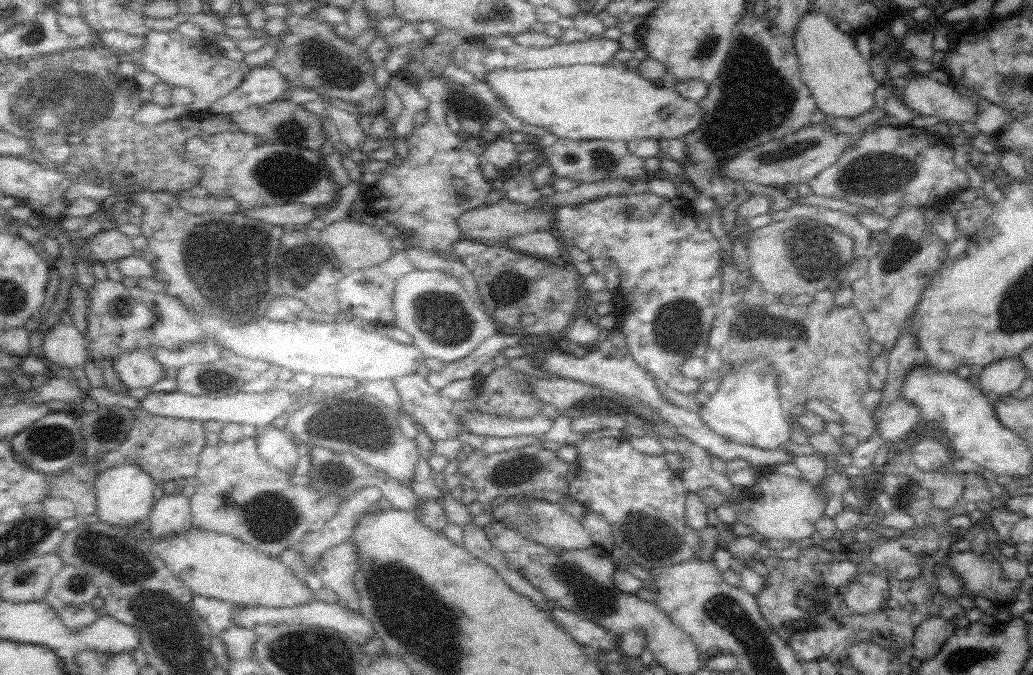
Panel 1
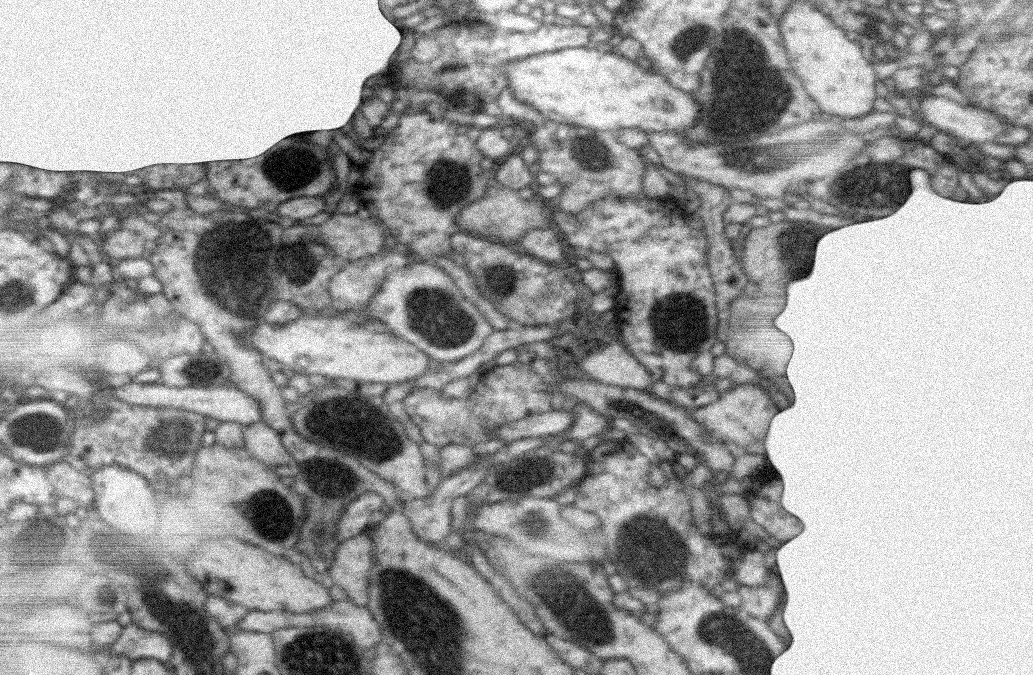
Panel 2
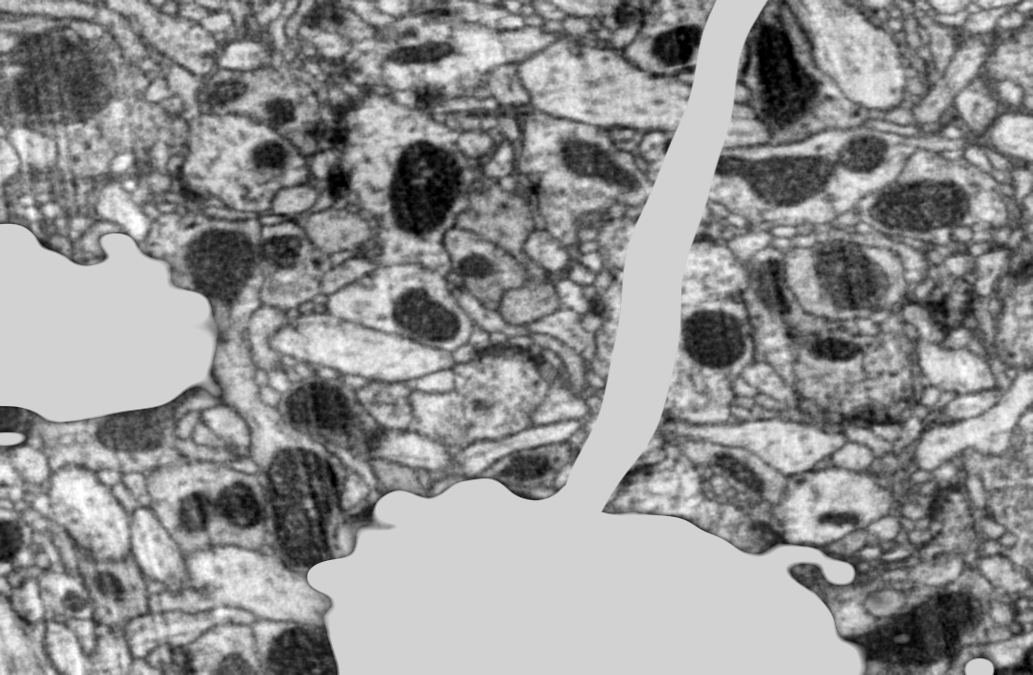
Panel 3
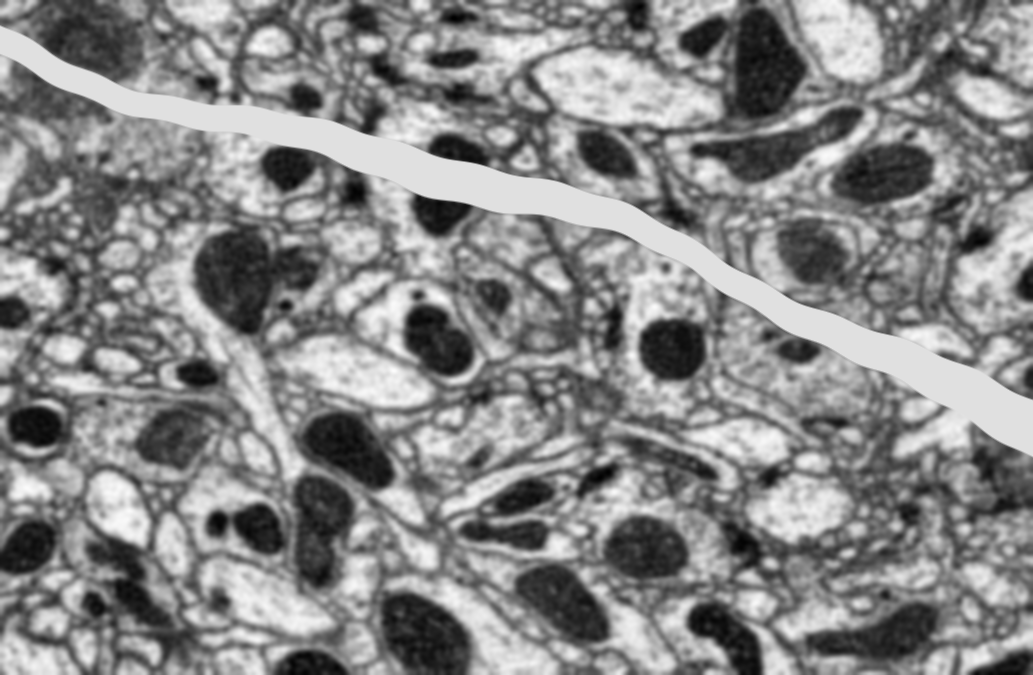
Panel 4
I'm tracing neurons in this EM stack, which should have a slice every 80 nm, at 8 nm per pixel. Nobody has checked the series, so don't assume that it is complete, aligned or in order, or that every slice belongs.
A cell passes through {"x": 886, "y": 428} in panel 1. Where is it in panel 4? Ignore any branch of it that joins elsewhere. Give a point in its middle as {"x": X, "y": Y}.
{"x": 914, "y": 411}

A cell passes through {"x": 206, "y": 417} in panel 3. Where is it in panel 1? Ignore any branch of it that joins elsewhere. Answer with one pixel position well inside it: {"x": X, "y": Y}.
{"x": 273, "y": 445}

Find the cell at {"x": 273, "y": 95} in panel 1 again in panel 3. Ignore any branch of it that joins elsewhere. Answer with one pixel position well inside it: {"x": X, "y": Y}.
{"x": 241, "y": 55}

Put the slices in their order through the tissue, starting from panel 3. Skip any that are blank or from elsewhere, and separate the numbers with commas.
3, 4, 2, 1

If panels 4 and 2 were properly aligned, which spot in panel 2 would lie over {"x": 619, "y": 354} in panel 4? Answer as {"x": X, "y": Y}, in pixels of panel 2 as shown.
{"x": 628, "y": 323}

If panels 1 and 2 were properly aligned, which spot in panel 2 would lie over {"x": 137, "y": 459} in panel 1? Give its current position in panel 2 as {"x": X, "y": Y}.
{"x": 128, "y": 453}

